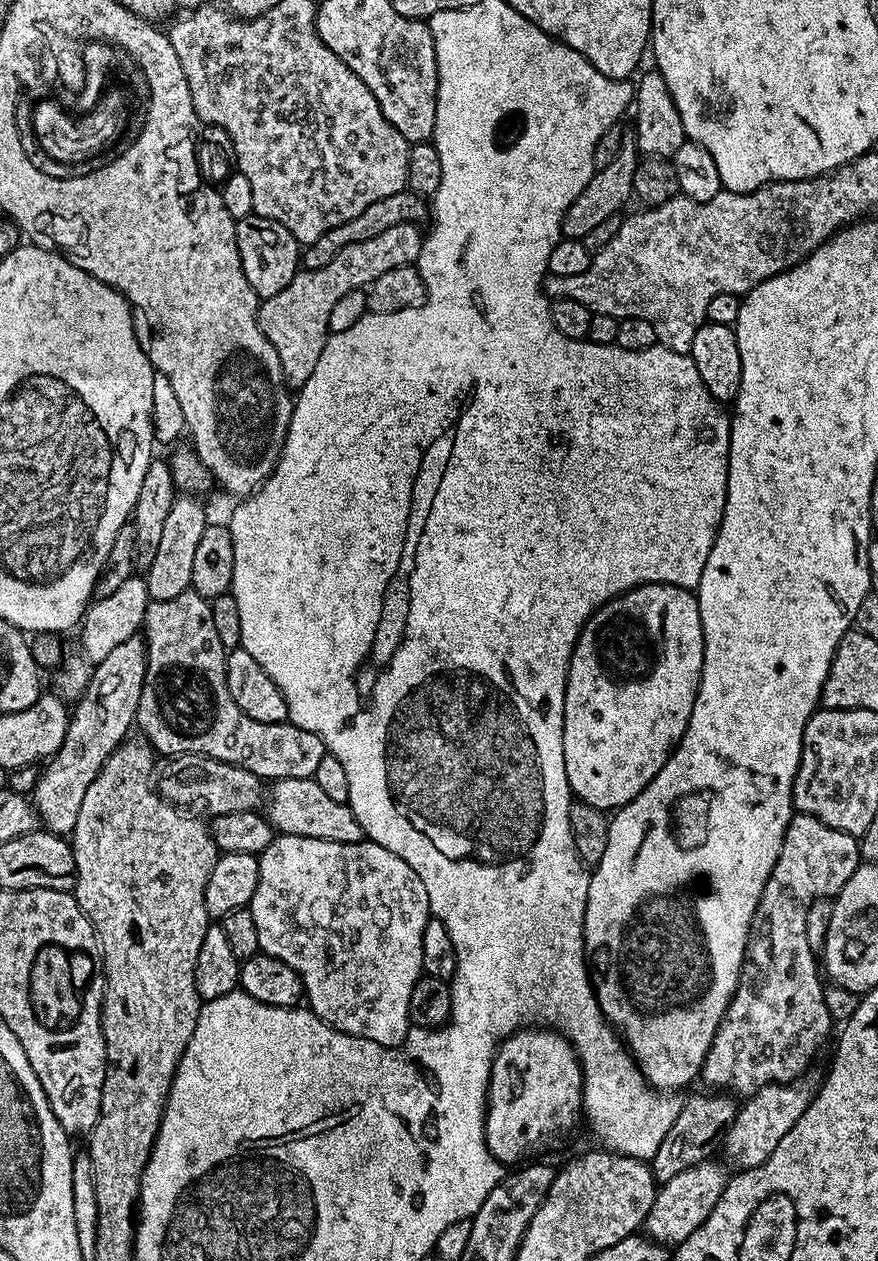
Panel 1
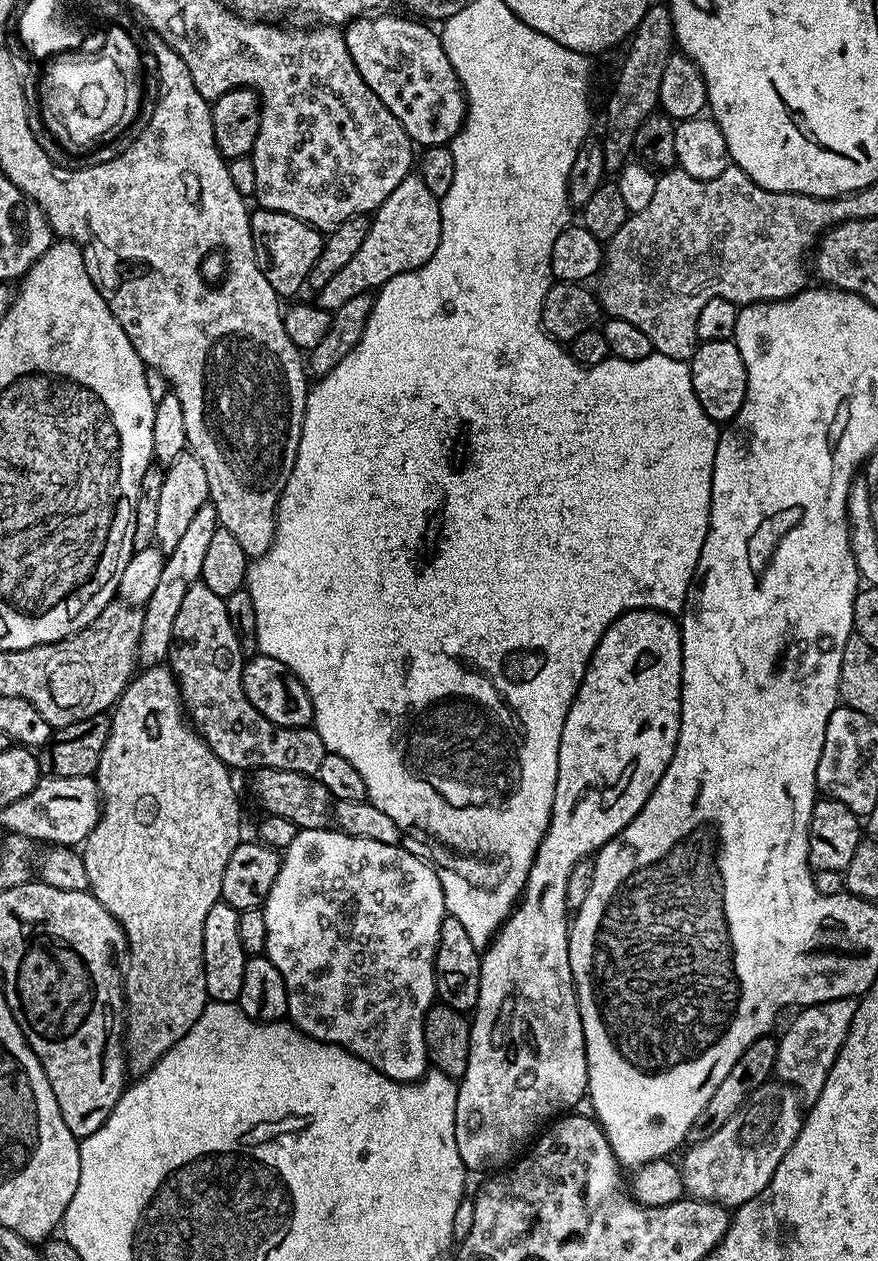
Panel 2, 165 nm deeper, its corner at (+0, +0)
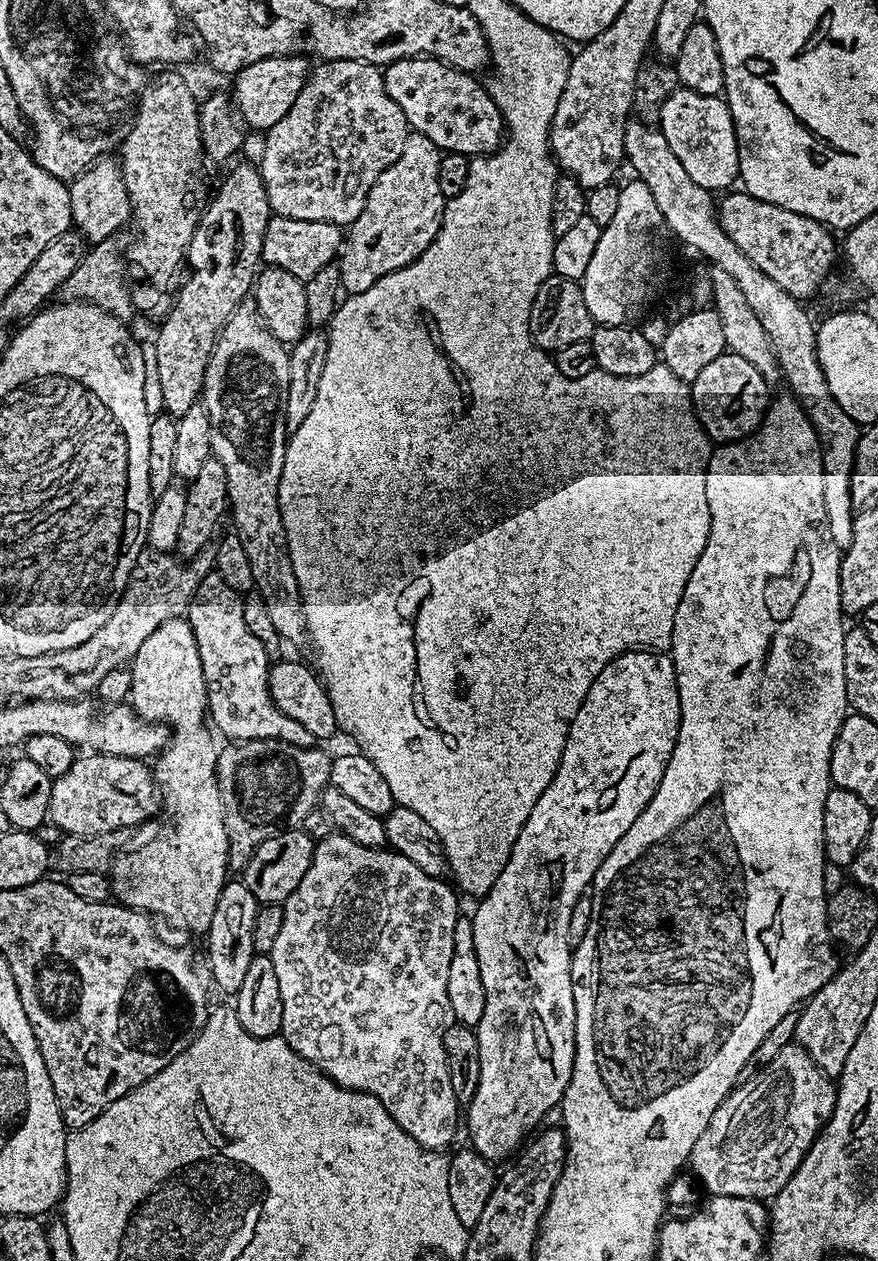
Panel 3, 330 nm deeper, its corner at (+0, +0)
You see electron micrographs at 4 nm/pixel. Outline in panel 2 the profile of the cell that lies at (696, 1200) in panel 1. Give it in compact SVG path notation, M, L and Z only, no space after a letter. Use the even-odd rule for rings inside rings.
M769 1079L756 1089L744 1107L729 1118L726 1126L687 1149L689 1152L684 1160L679 1161L685 1193L693 1200L711 1200L729 1210L757 1196L770 1178L774 1178L778 1162L782 1162L786 1150L790 1150L794 1138L798 1138L802 1123L800 1104L800 1093L779 1079Z

